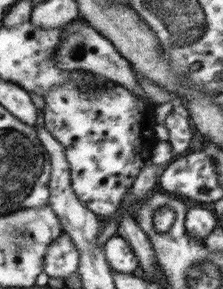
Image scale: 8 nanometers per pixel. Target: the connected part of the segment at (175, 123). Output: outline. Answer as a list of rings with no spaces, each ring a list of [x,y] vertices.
[[[177,104],[173,111],[170,111],[163,120],[160,120],[169,131],[168,143],[172,148],[173,160],[184,156],[188,149],[188,145],[190,145],[192,133],[190,133],[188,126],[188,118],[188,111]]]

